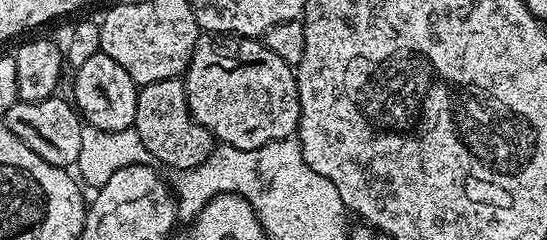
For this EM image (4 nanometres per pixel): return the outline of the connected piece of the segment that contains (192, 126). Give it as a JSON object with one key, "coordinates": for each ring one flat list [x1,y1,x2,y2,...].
{"coordinates":[[182,77,157,80,148,86,139,87,134,130,141,136,141,143,145,144,150,157,156,163,164,162,172,166,175,172,197,168,217,145,213,135,191,114]]}

